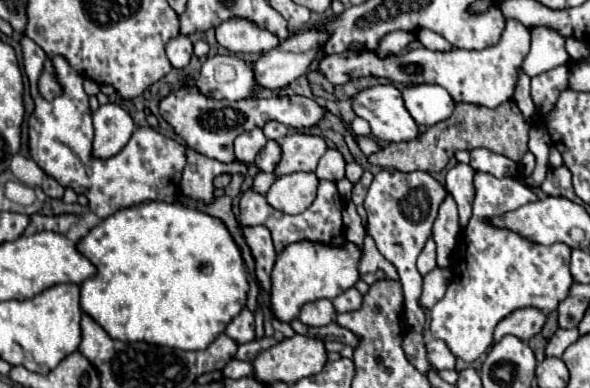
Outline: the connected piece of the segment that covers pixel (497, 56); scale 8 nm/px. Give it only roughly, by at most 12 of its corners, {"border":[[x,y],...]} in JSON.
{"border":[[515,19],[499,45],[325,55],[333,85],[361,77],[437,83],[455,103],[509,101],[529,51]]}

